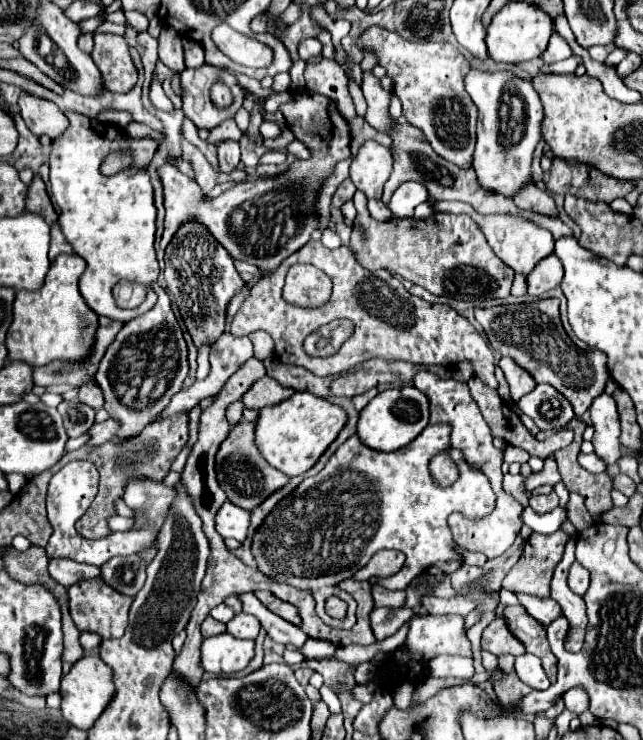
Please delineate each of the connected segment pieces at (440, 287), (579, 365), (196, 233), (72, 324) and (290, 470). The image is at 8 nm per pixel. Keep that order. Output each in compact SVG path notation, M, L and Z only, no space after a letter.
M355 191L353 201L357 217L353 221L351 247L363 267L371 271L389 269L403 279L425 287L433 295L445 295L461 301L483 301L511 295L513 269L493 253L483 231L471 221L471 217L433 213L421 221L407 217L379 223L369 215L363 191Z
M559 299L475 309L475 319L501 357L511 357L519 367L527 369L537 383L553 385L571 401L575 415L583 415L593 399L603 393L605 381L609 379L607 355L599 351L581 351L573 345L559 319Z
M185 223L165 249L165 281L195 347L211 347L225 331L225 311L229 301L245 287L245 281L233 267L231 255L203 225Z
M57 255L57 259L51 263L51 269L45 277L45 285L39 291L19 291L13 303L13 323L7 331L7 359L9 361L23 361L31 367L43 367L51 361L85 361L93 353L95 345L95 329L99 327L97 319L99 315L89 309L89 305L83 301L79 293L79 277L85 271L85 261L79 255Z
M293 393L287 401L281 401L275 407L271 405L259 409L259 417L255 421L255 445L263 459L275 469L289 477L303 475L317 463L321 453L337 437L345 425L345 419L345 411L337 405L331 405L327 399L311 393Z

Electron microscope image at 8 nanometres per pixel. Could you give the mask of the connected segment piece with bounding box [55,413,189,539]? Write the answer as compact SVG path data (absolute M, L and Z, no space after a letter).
M185 413L173 415L163 421L147 425L147 429L143 429L143 433L139 437L133 437L131 441L115 441L115 437L113 437L111 441L107 441L99 447L83 445L83 447L63 455L63 459L55 465L55 469L61 469L65 463L69 463L73 459L85 459L85 461L91 461L101 475L99 493L95 495L87 513L77 521L77 531L83 537L99 539L99 537L107 537L107 533L113 533L109 529L109 517L117 515L115 503L119 499L123 499L123 485L127 485L127 477L135 477L135 473L139 473L139 477L155 477L157 481L161 481L169 473L171 461L177 457L177 453L187 443L187 435L189 435L187 423L189 423L189 417Z

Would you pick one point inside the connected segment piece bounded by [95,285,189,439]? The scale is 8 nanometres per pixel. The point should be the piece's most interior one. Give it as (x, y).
(149, 351)

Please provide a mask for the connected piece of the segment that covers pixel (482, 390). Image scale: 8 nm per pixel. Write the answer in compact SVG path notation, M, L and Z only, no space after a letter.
M472 377L468 381L468 386L481 414L485 417L485 421L487 421L487 425L491 427L493 435L505 439L507 443L517 445L517 447L529 451L529 455L539 455L539 457L543 457L543 459L551 457L557 449L561 449L561 447L565 447L565 445L571 443L571 439L573 439L573 431L567 431L567 429L565 429L565 431L557 431L553 437L549 437L549 439L545 439L545 441L537 441L537 439L535 439L533 435L529 435L529 431L523 427L523 423L519 421L519 415L513 413L513 411L501 401L501 397L497 395L495 389L489 389L487 385L483 385L483 382L478 377Z

